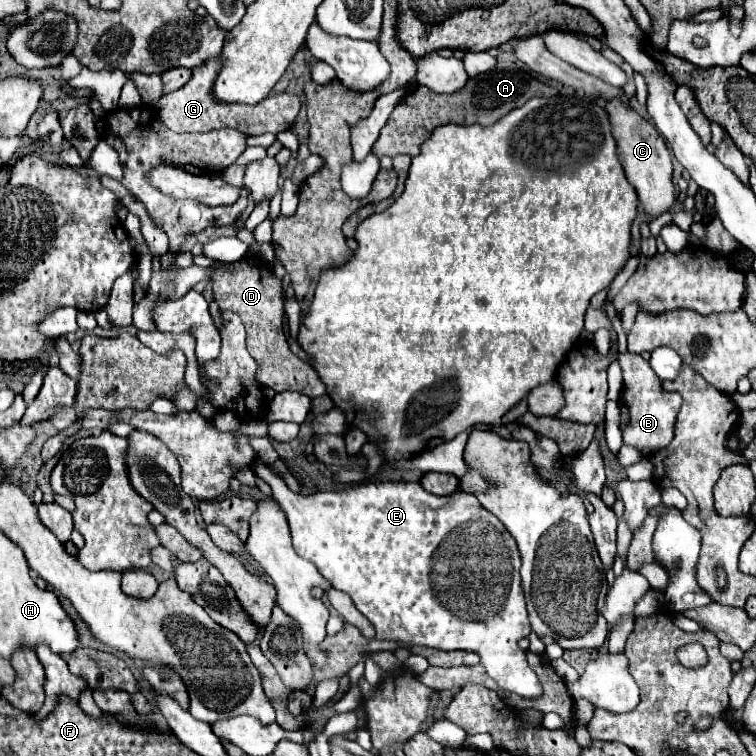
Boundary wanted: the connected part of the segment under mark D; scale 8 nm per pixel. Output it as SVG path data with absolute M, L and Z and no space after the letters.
M245 255L245 259L237 261L237 273L235 275L219 275L215 273L217 267L223 263L217 263L213 269L213 297L217 305L223 311L233 311L241 317L245 329L247 329L247 351L257 361L257 381L263 387L271 387L273 391L297 391L307 397L319 397L325 395L325 383L319 379L317 371L303 363L291 349L281 329L283 319L283 301L281 301L281 281L275 277L275 273L261 263L257 257Z

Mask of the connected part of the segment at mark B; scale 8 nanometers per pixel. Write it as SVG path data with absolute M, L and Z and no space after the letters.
M623 353L619 355L619 363L625 383L623 395L619 399L623 441L637 447L645 455L651 455L653 451L667 447L667 443L673 439L673 423L681 407L681 395L663 391L661 379L655 375L655 371L651 371L651 365L641 355Z

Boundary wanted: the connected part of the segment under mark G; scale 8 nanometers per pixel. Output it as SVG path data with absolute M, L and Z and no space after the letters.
M219 57L209 59L207 63L199 65L193 69L193 77L189 79L187 85L183 85L181 89L167 93L159 99L159 103L155 105L157 115L161 117L161 121L175 133L193 133L193 131L213 131L213 129L223 129L223 127L231 127L237 129L245 135L261 135L261 133L281 133L291 129L295 117L299 115L301 109L301 97L299 95L291 95L291 93L277 93L271 95L263 101L259 101L257 105L243 105L243 103L219 103L213 95L211 95L211 87L219 75L219 67L223 65L223 61Z

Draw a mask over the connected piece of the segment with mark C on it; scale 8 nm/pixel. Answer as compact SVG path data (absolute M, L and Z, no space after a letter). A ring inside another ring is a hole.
M613 99L605 103L605 109L609 113L611 125L613 125L613 137L617 139L617 151L619 159L623 163L625 175L629 183L635 187L641 211L649 215L651 219L671 211L673 203L677 201L675 195L675 185L673 185L673 167L671 167L671 153L665 145L665 139L655 131L653 123L645 121L637 111L631 107L623 107L621 101Z

